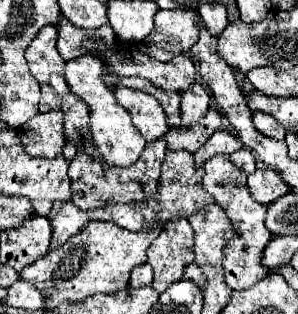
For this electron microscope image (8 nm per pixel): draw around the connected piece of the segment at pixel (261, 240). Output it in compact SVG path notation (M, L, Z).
M228 155L212 157L208 163L204 163L204 169L206 169L206 175L202 179L204 189L216 199L218 207L224 209L224 213L228 215L228 219L230 219L230 223L234 227L234 237L228 239L226 251L224 251L224 275L226 275L226 283L232 289L252 287L254 283L258 283L262 277L266 277L270 273L260 263L262 251L268 245L268 241L272 239L272 235L264 227L266 207L252 199L252 195L248 191L248 185L246 185L246 173L242 169L234 167L234 163L230 161Z

